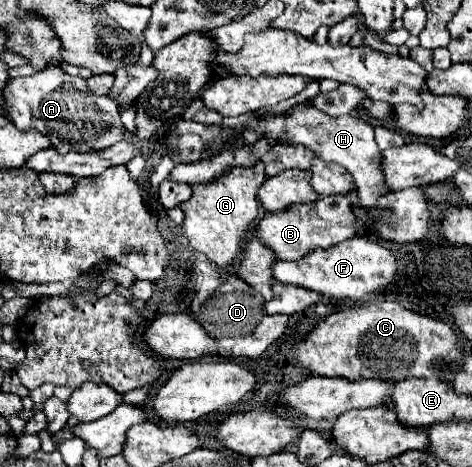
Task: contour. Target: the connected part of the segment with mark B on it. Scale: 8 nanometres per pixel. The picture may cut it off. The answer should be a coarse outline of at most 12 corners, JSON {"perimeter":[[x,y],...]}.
{"perimeter":[[345,194],[265,214],[257,238],[299,260],[357,234]]}

